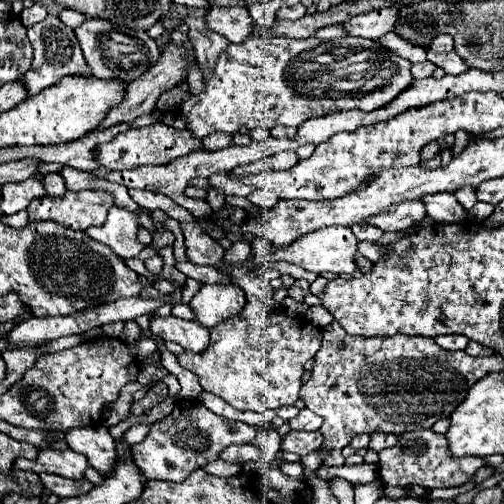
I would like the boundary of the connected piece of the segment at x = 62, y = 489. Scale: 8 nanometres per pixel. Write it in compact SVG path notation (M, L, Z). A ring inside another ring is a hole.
M40 474L40 480L42 480L44 488L50 494L56 494L60 498L66 498L66 496L82 496L82 494L86 494L86 492L92 490L92 482L88 482L86 478L70 480L70 478L56 476L56 474Z

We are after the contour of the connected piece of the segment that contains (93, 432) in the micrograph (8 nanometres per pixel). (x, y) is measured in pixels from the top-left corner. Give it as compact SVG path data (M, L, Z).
M104 424L66 432L66 444L74 452L84 454L88 464L100 474L108 474L116 464L116 440L108 434Z

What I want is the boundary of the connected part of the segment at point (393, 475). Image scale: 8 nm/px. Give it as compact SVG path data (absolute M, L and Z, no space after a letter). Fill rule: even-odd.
M420 428L402 434L396 446L380 452L378 474L386 486L422 486L426 490L432 490L464 486L482 466L486 466L484 458L452 458L448 454L448 440L444 434Z

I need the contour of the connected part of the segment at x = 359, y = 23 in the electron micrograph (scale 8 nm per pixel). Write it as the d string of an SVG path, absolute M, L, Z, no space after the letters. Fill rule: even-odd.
M380 8L360 16L352 16L348 22L344 22L344 28L348 30L350 36L378 40L380 36L396 28L396 18L398 18L396 8Z

